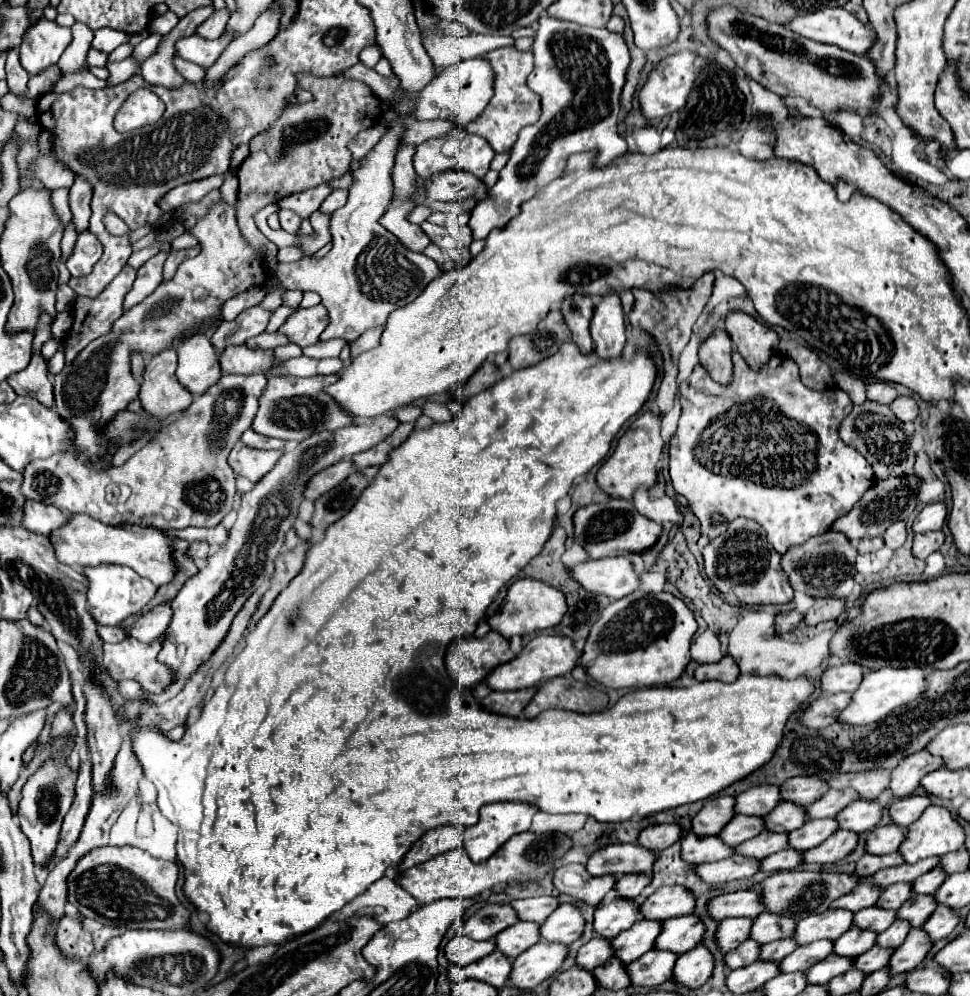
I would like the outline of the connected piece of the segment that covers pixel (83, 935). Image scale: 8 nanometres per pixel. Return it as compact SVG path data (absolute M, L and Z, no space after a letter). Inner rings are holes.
M64 915L58 921L58 931L56 931L56 943L58 947L72 957L86 959L92 955L94 945L92 945L92 935L84 931L82 921L74 915Z

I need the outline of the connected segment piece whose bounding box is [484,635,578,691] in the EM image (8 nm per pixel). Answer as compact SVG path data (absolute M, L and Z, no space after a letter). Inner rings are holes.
M538 635L522 649L518 657L498 665L494 671L490 671L490 675L484 681L492 691L518 691L518 689L538 685L546 679L570 673L576 665L576 659L578 659L578 651L574 649L570 639L560 635Z

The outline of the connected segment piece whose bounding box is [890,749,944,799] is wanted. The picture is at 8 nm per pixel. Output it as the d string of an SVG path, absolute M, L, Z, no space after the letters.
M926 749L904 757L898 763L898 767L892 771L890 789L894 791L894 797L902 799L902 797L912 795L916 791L916 787L920 785L922 777L934 769L940 769L942 763L944 763L942 757L930 755Z

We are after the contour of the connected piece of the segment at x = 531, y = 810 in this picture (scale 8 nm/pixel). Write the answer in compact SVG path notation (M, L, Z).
M492 803L480 809L480 821L462 831L464 847L474 863L486 861L512 835L528 831L538 809L526 803Z

